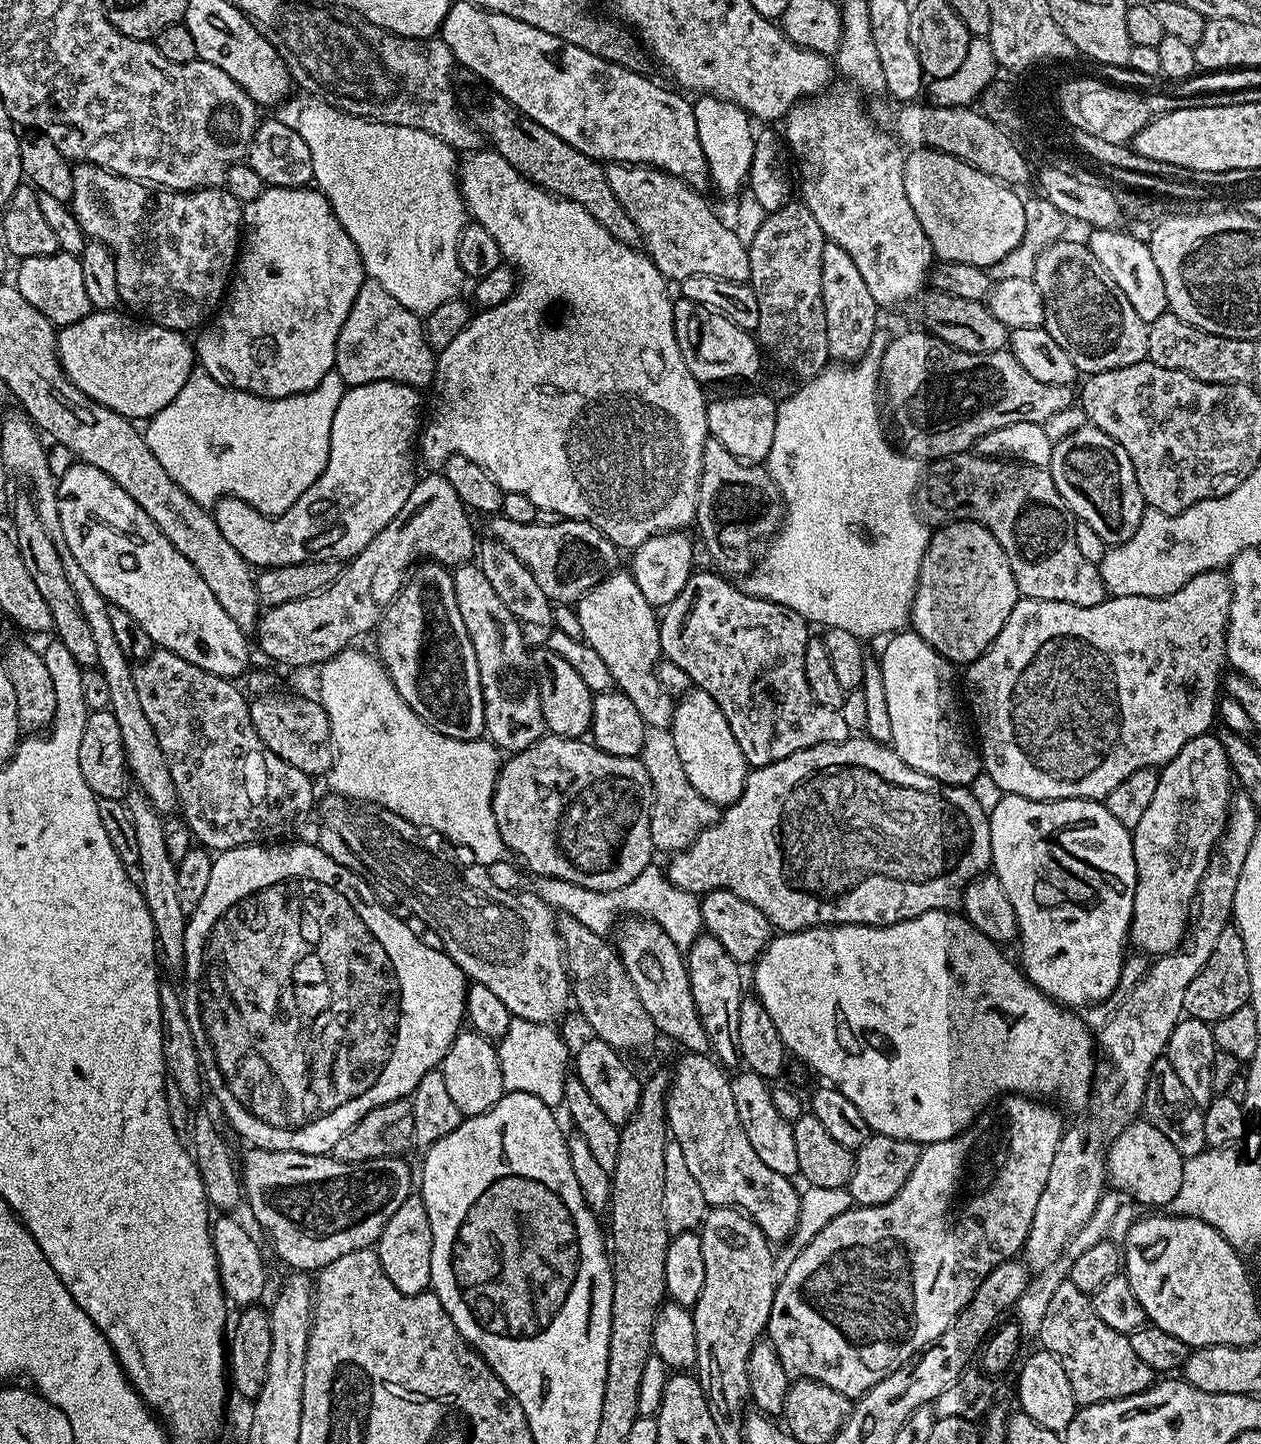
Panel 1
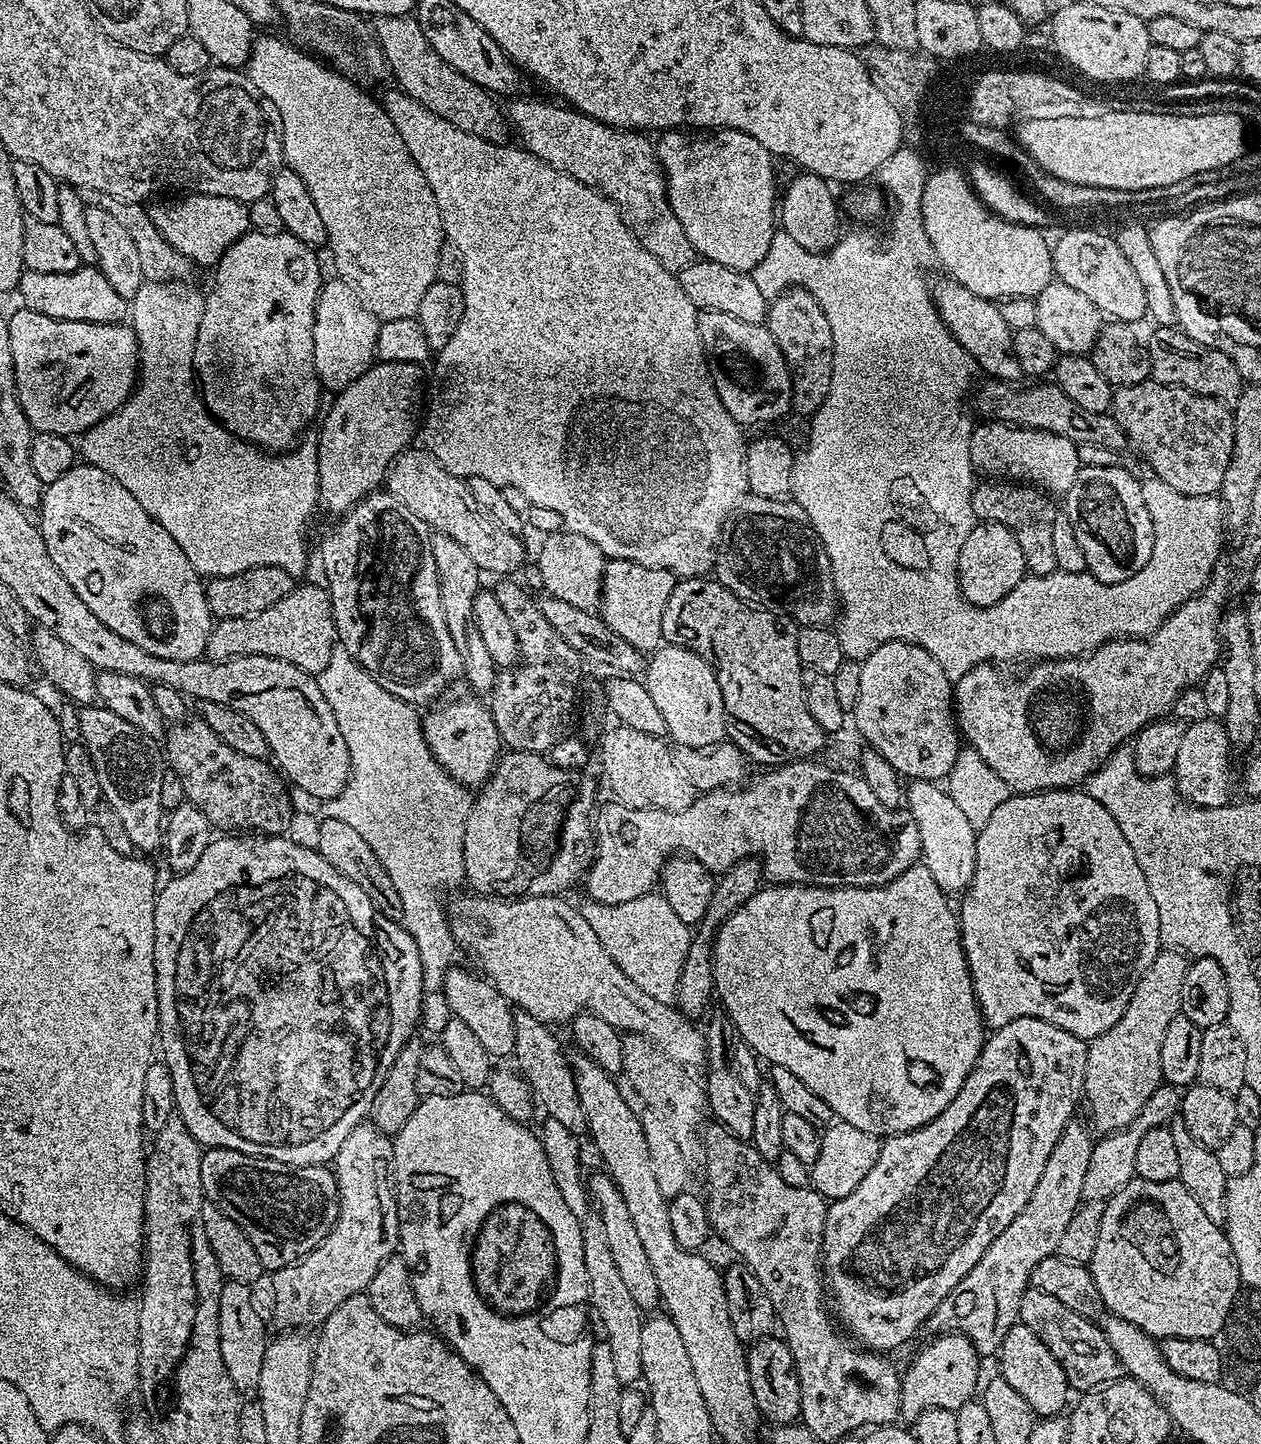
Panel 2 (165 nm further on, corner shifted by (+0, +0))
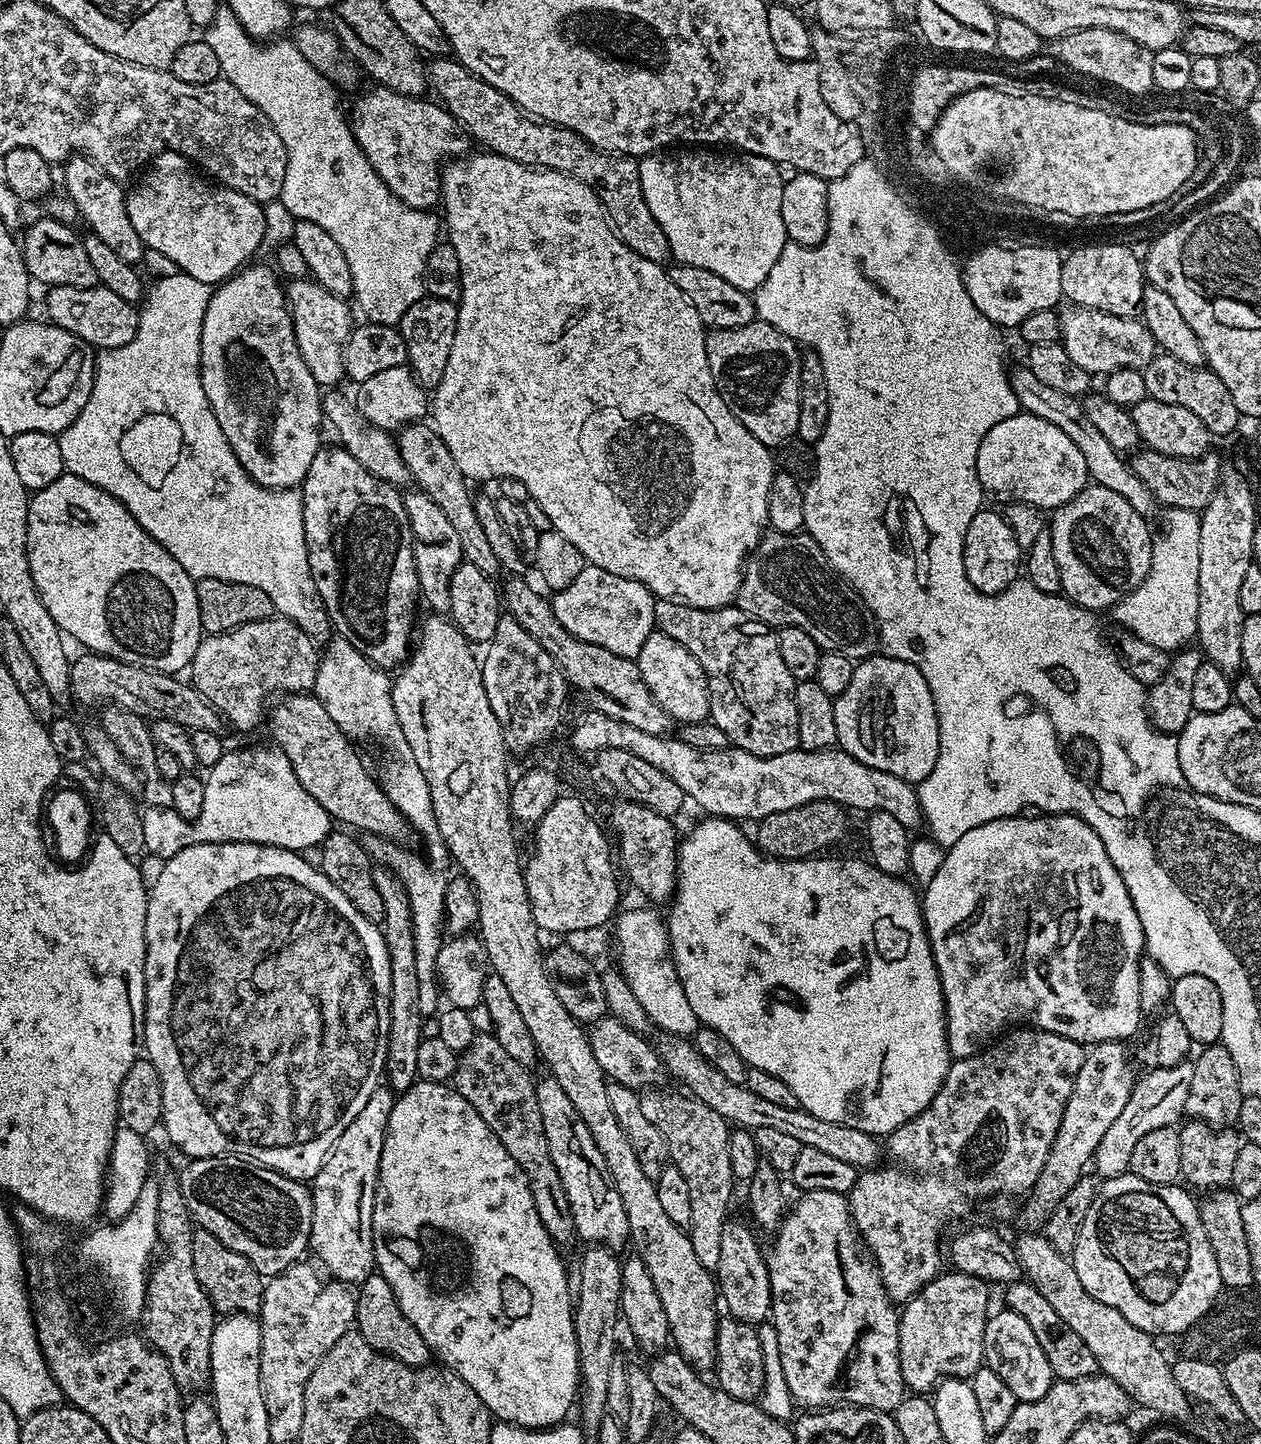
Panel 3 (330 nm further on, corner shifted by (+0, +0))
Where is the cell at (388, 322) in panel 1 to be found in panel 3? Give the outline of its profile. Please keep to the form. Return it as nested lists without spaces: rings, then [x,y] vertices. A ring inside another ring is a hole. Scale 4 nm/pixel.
[[[311,278],[303,280],[289,279],[286,284],[288,311],[292,314],[292,325],[298,342],[298,350],[310,366],[316,383],[321,386],[336,386],[340,379],[345,379],[344,346],[354,329],[352,312],[348,309],[349,301],[343,296],[330,294]]]

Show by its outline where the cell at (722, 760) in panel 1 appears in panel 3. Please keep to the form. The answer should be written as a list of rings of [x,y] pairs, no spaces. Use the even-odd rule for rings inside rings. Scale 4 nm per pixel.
[[[653,630],[650,638],[646,638],[646,646],[642,646],[634,659],[650,694],[654,694],[658,706],[662,706],[662,710],[666,710],[673,721],[680,724],[703,724],[709,719],[708,679],[698,658],[694,658],[686,646],[674,642],[674,638],[664,632]]]

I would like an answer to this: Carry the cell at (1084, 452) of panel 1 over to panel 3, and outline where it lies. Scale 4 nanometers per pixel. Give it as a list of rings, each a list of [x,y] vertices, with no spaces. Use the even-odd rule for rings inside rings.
[[[1089,483],[1068,504],[1055,509],[1050,520],[1052,532],[1052,548],[1054,561],[1061,574],[1061,593],[1078,608],[1086,608],[1090,612],[1103,613],[1103,608],[1115,609],[1116,603],[1128,596],[1148,576],[1152,565],[1152,542],[1154,532],[1148,529],[1149,521],[1122,498],[1122,494],[1114,494],[1114,490],[1106,490],[1106,486]]]

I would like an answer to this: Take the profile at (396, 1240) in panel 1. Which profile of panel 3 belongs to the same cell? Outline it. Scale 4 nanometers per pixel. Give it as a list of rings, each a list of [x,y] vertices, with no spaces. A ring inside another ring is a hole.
[[[378,1274],[370,1275],[358,1285],[356,1298],[355,1331],[366,1338],[366,1342],[383,1354],[393,1356],[398,1362],[408,1364],[411,1368],[427,1365],[430,1353],[422,1334],[414,1330],[410,1318],[402,1314],[402,1306],[398,1306],[398,1298],[394,1298],[394,1290],[390,1290],[390,1282]],[[360,1291],[360,1292],[359,1292]]]

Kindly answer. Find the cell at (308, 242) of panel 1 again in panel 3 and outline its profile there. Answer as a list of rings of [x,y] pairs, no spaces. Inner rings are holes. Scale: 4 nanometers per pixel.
[[[260,262],[245,266],[213,291],[202,322],[200,377],[226,442],[245,474],[263,488],[296,488],[303,485],[310,462],[322,447],[322,388],[298,350],[285,285],[271,267],[266,267]]]

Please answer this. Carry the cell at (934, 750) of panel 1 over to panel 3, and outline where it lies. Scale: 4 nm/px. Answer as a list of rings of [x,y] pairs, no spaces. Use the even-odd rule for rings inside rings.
[[[873,654],[856,664],[850,686],[833,699],[837,745],[858,762],[886,770],[919,786],[934,770],[940,753],[940,727],[934,698],[922,670],[887,654]]]

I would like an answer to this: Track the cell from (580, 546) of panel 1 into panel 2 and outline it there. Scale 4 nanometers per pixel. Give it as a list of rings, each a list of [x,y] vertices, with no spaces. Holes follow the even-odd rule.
[[[409,447],[396,457],[396,461],[392,464],[386,477],[386,491],[392,496],[396,496],[398,502],[402,506],[406,506],[406,510],[418,514],[421,522],[428,524],[429,528],[435,530],[439,535],[454,538],[454,542],[458,542],[458,546],[462,546],[466,549],[466,554],[470,554],[470,558],[474,558],[481,573],[512,574],[512,571],[524,560],[524,544],[520,541],[521,537],[515,532],[498,526],[498,522],[494,522],[494,518],[490,518],[490,514],[486,514],[486,510],[482,510],[482,506],[478,506],[478,502],[474,502],[474,494],[470,494],[467,483],[461,477],[450,474],[445,468],[439,467],[436,459],[423,447],[420,447],[421,449],[416,447]]]

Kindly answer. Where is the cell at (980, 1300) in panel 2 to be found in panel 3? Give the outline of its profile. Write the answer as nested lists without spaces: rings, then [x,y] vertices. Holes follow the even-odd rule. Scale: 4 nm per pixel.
[[[1107,1040],[1091,1045],[1085,1051],[1082,1066],[1078,1074],[1072,1077],[1070,1098],[1066,1102],[1066,1110],[1062,1114],[1062,1122],[1058,1126],[1046,1166],[1036,1185],[1030,1189],[1028,1202],[1022,1206],[1022,1220],[1024,1216],[1025,1222],[1032,1227],[1029,1229],[1039,1229],[1061,1198],[1074,1186],[1074,1182],[1078,1182],[1089,1171],[1098,1150],[1098,1142],[1102,1142],[1106,1130],[1110,1130],[1118,1114],[1122,1114],[1126,1102],[1130,1102],[1138,1072],[1132,1069],[1128,1046],[1123,1040]]]

